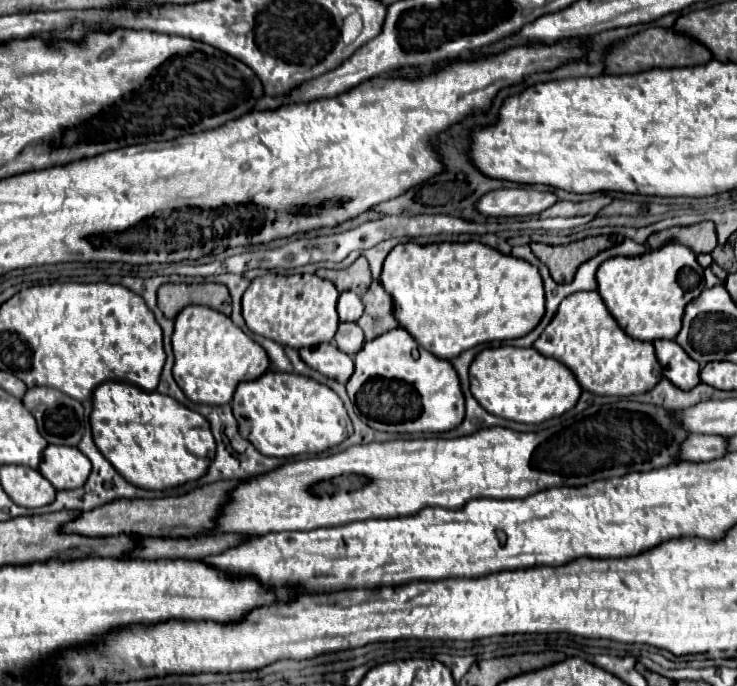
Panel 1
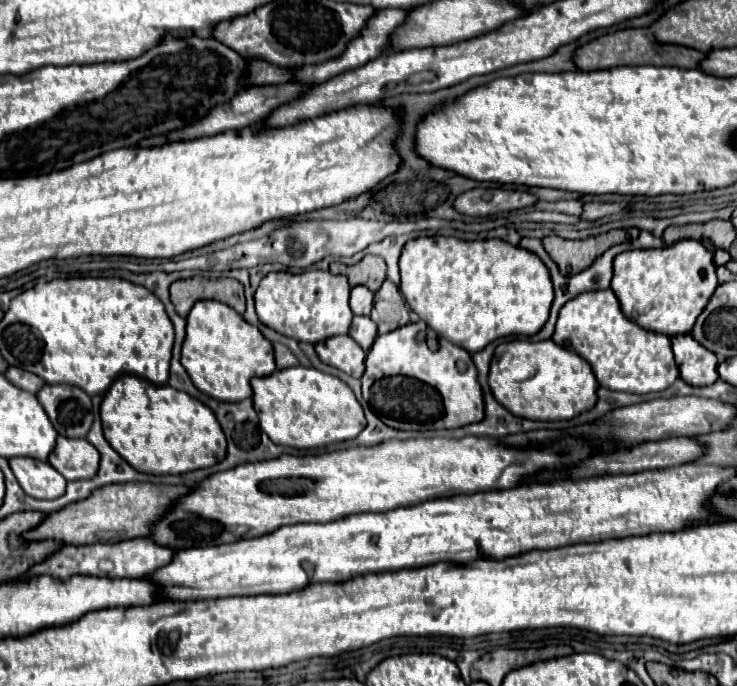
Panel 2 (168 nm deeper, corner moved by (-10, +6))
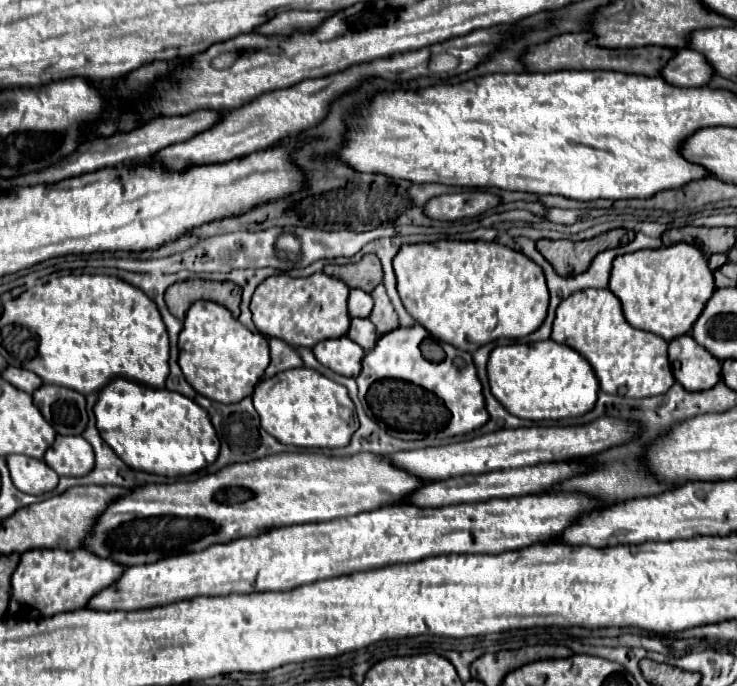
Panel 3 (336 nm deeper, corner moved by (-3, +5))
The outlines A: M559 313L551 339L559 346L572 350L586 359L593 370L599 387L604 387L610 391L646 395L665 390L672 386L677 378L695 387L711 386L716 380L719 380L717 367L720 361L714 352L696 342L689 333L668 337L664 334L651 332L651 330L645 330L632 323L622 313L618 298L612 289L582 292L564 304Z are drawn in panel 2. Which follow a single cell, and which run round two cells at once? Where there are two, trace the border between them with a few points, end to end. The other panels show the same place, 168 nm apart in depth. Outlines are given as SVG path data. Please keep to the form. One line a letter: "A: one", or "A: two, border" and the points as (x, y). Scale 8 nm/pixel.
A: two, border (671, 337), (670, 346), (679, 377)

